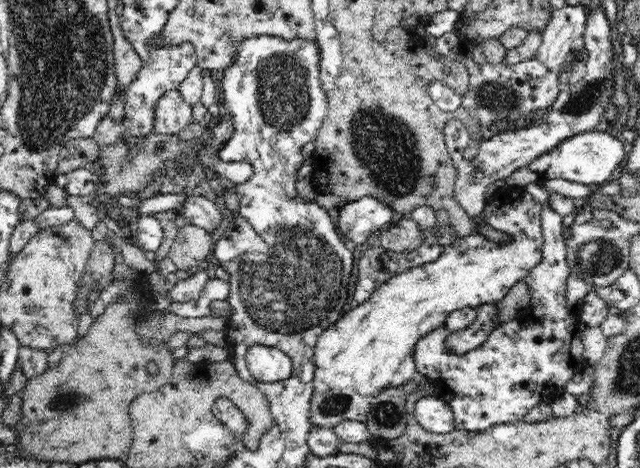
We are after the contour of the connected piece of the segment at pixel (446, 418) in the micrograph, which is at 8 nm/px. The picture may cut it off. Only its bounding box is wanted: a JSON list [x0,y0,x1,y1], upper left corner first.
[414,395,455,434]

